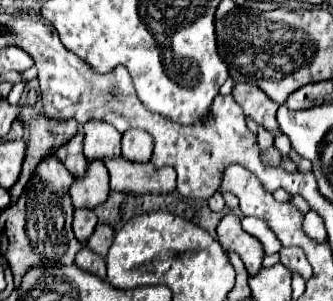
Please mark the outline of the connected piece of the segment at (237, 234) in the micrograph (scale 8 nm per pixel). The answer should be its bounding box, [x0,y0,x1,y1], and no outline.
[217,215,263,275]

